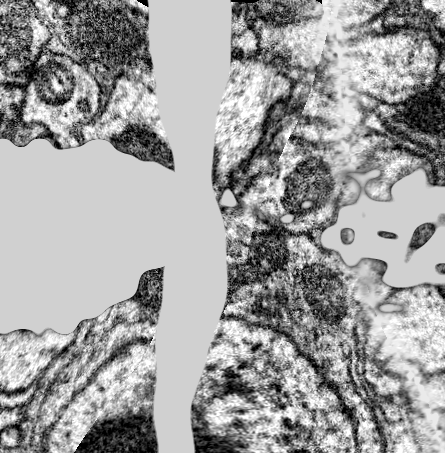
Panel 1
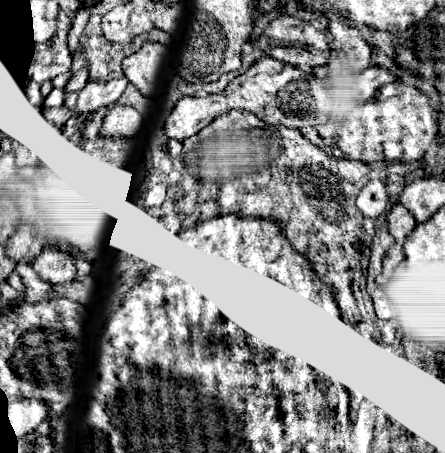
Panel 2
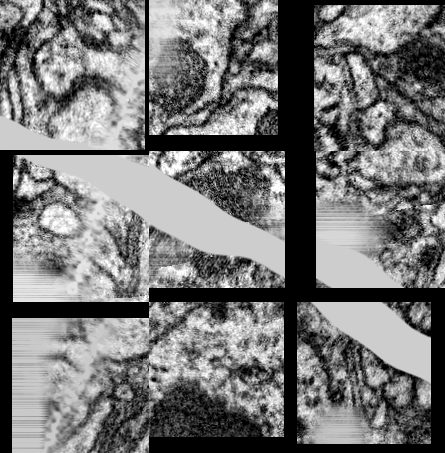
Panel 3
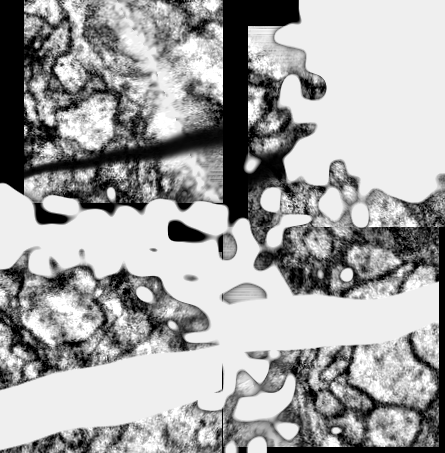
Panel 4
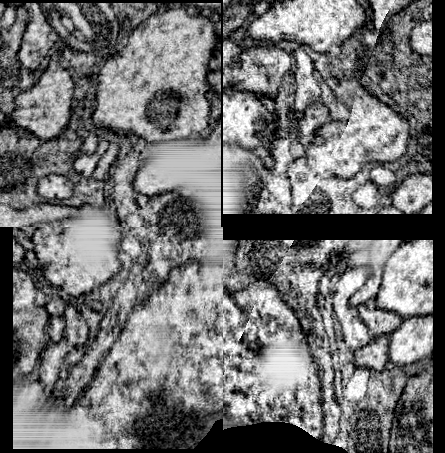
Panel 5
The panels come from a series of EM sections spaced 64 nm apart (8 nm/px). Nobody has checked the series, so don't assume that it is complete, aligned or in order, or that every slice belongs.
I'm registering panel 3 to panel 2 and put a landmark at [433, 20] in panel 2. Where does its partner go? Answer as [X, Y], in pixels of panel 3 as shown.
[431, 41]

